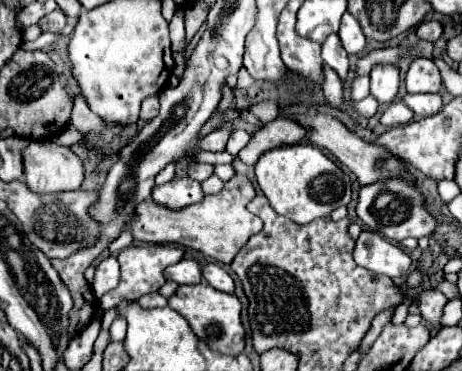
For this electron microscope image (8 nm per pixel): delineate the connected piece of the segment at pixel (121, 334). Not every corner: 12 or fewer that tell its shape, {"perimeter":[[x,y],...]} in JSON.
{"perimeter":[[117,315],[109,331],[111,341],[125,339],[125,317]]}

